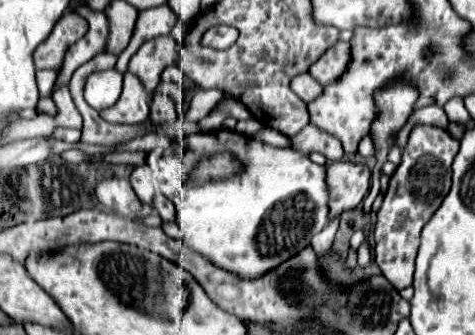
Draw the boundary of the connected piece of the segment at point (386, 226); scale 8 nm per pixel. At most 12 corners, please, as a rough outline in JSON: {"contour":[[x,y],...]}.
{"contour":[[415,124],[373,236],[397,290],[413,284],[419,234],[451,188],[459,142]]}

